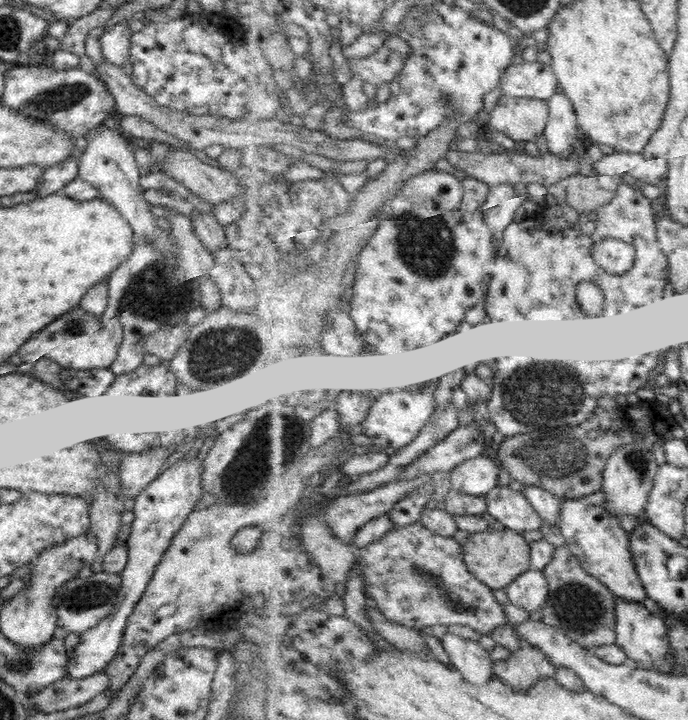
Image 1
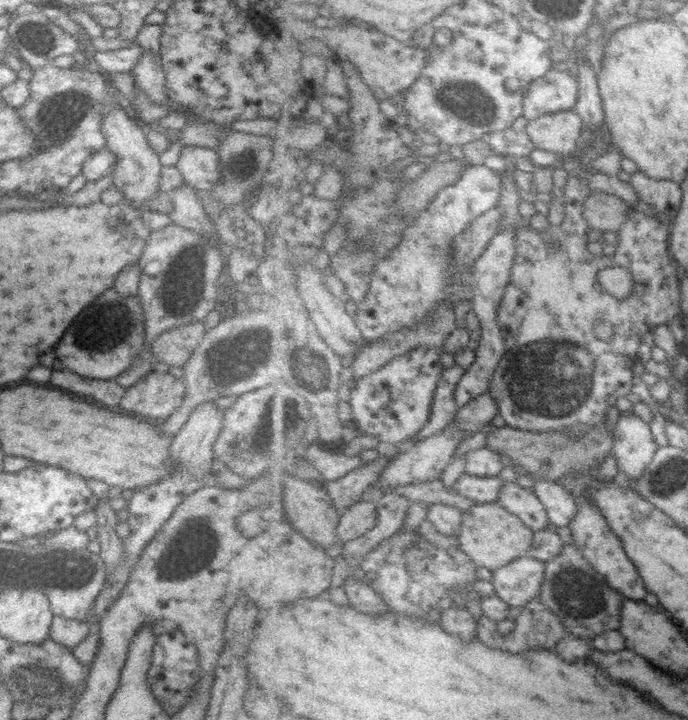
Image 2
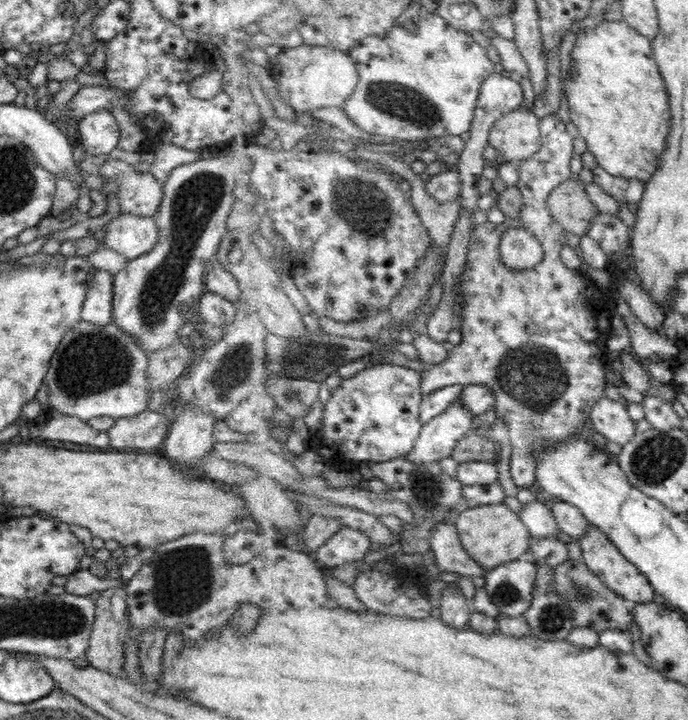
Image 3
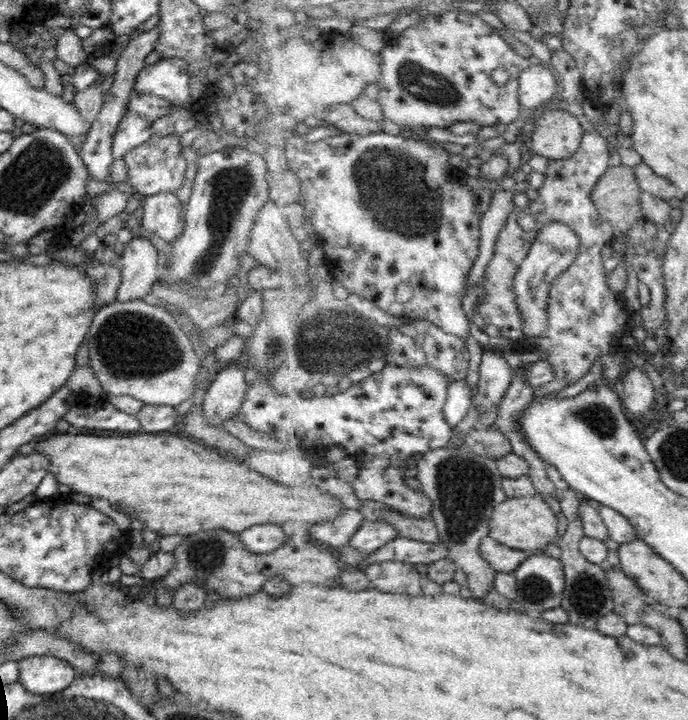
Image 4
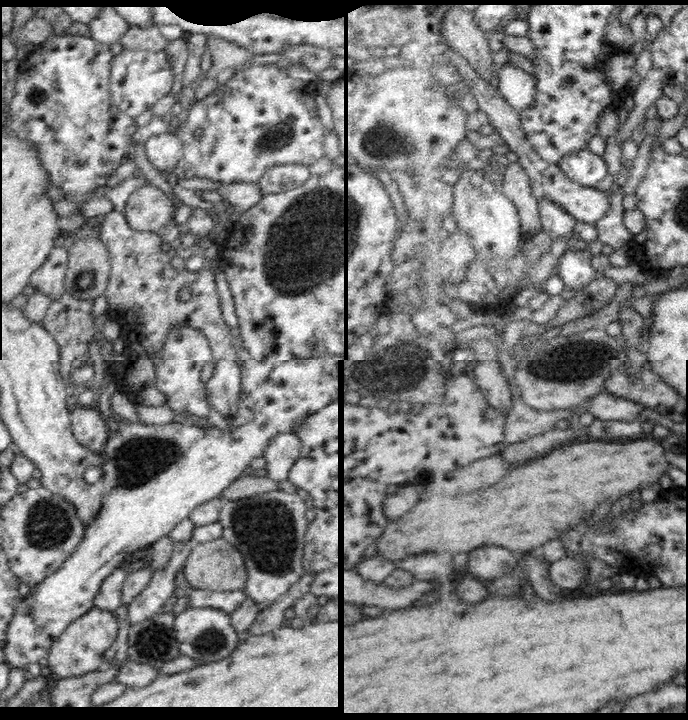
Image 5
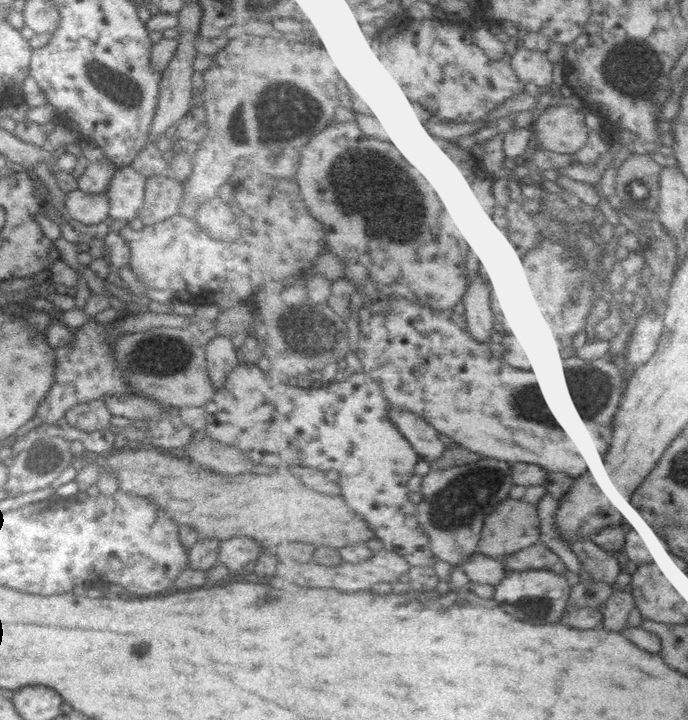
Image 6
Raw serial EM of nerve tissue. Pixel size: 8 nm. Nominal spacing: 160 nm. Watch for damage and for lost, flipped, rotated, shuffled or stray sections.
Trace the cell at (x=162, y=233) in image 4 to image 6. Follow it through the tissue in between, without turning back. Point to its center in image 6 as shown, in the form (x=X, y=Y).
(x=125, y=193)

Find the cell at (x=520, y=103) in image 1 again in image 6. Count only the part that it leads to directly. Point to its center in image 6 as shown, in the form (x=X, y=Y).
(x=562, y=129)

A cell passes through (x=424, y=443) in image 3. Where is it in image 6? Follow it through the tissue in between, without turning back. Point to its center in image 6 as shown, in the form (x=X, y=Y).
(x=478, y=303)

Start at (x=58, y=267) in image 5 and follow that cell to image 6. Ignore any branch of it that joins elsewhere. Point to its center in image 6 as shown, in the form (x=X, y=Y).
(x=678, y=201)

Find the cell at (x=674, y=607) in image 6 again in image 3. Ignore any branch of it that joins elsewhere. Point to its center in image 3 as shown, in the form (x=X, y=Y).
(x=603, y=557)

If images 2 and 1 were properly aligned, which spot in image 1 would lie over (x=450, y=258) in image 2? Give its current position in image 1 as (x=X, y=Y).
(x=442, y=248)

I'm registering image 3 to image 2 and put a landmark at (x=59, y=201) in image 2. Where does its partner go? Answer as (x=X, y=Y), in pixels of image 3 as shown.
(x=22, y=250)

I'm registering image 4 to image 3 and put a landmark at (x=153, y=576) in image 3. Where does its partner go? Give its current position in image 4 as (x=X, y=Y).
(x=182, y=561)

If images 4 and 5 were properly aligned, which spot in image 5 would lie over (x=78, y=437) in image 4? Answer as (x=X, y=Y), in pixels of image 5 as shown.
(x=652, y=437)

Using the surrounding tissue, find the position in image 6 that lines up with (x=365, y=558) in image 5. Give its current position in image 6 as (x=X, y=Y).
(x=362, y=535)

